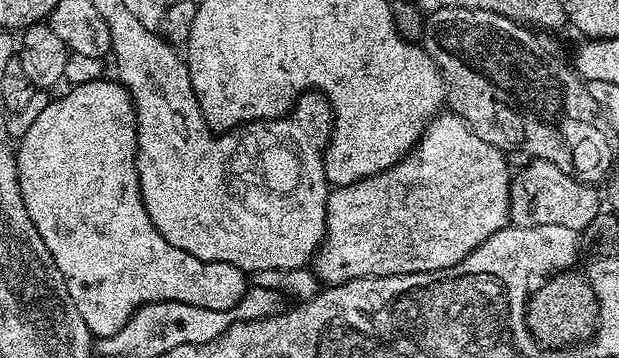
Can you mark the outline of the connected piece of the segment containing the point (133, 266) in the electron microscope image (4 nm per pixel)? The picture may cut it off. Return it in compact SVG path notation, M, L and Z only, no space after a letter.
M117 79L86 80L75 86L71 92L63 94L59 100L46 104L34 116L34 121L26 128L22 141L17 141L16 155L18 157L18 181L20 194L24 198L24 206L40 234L44 238L44 246L48 246L48 254L56 262L64 282L68 286L68 294L72 294L72 302L76 302L76 310L80 310L80 318L88 326L91 337L105 338L116 334L132 318L138 308L143 308L152 302L188 302L188 306L204 306L204 310L232 310L238 307L240 298L248 287L248 276L228 262L201 260L179 248L173 248L166 239L152 226L152 218L148 218L148 210L142 205L142 191L138 185L138 131L136 130L136 114L134 103L123 84Z

